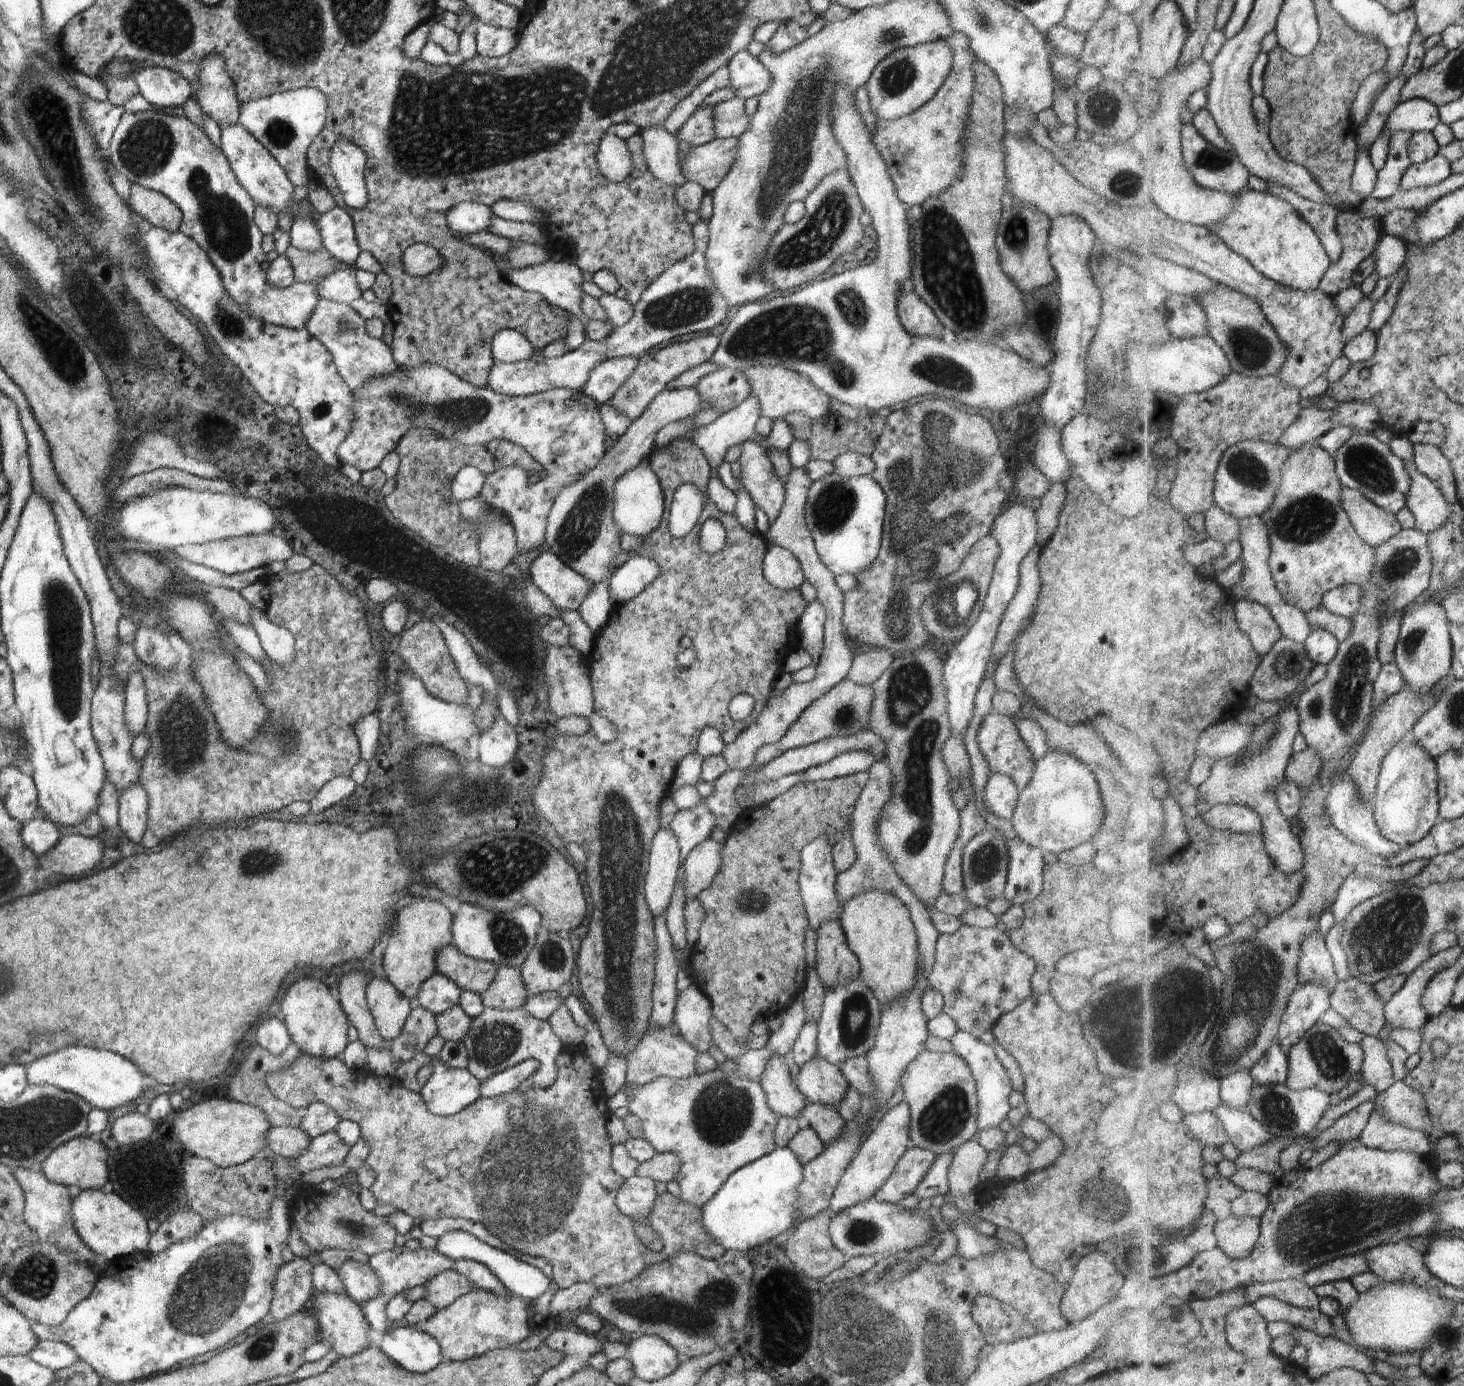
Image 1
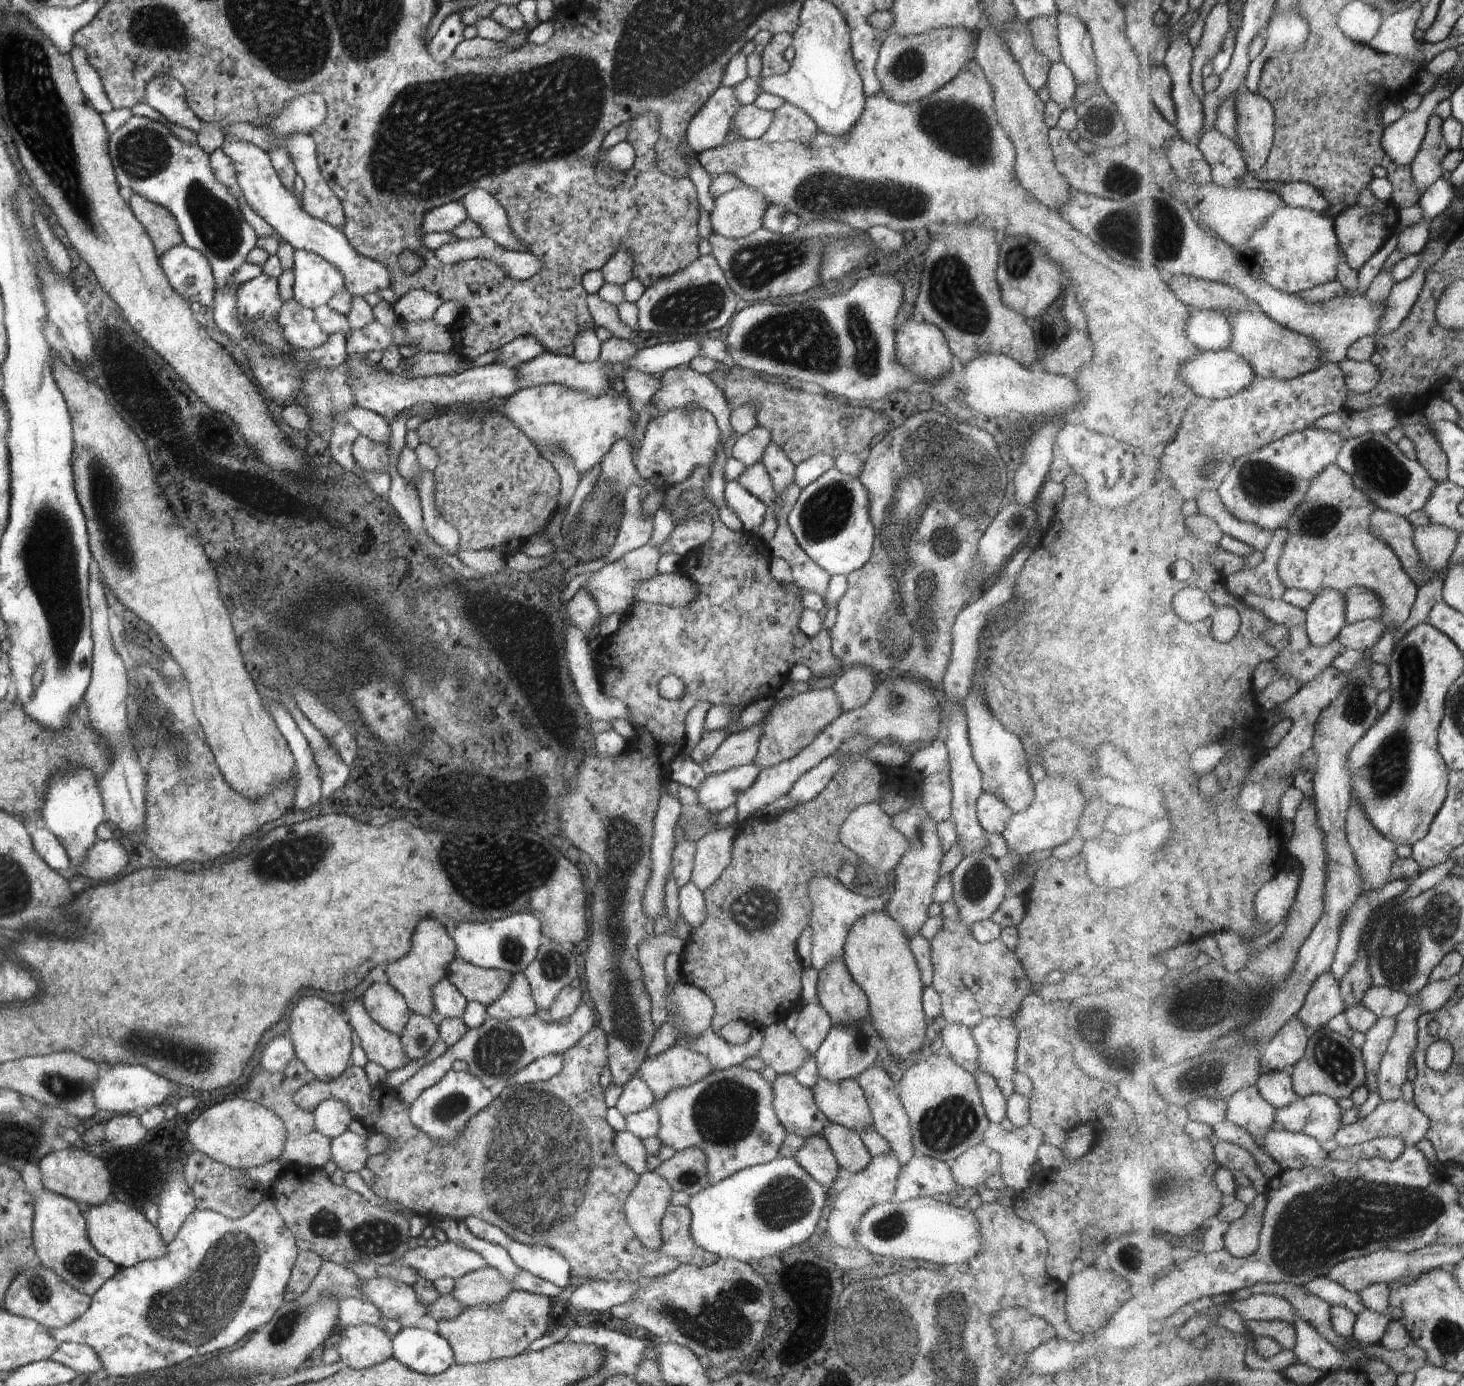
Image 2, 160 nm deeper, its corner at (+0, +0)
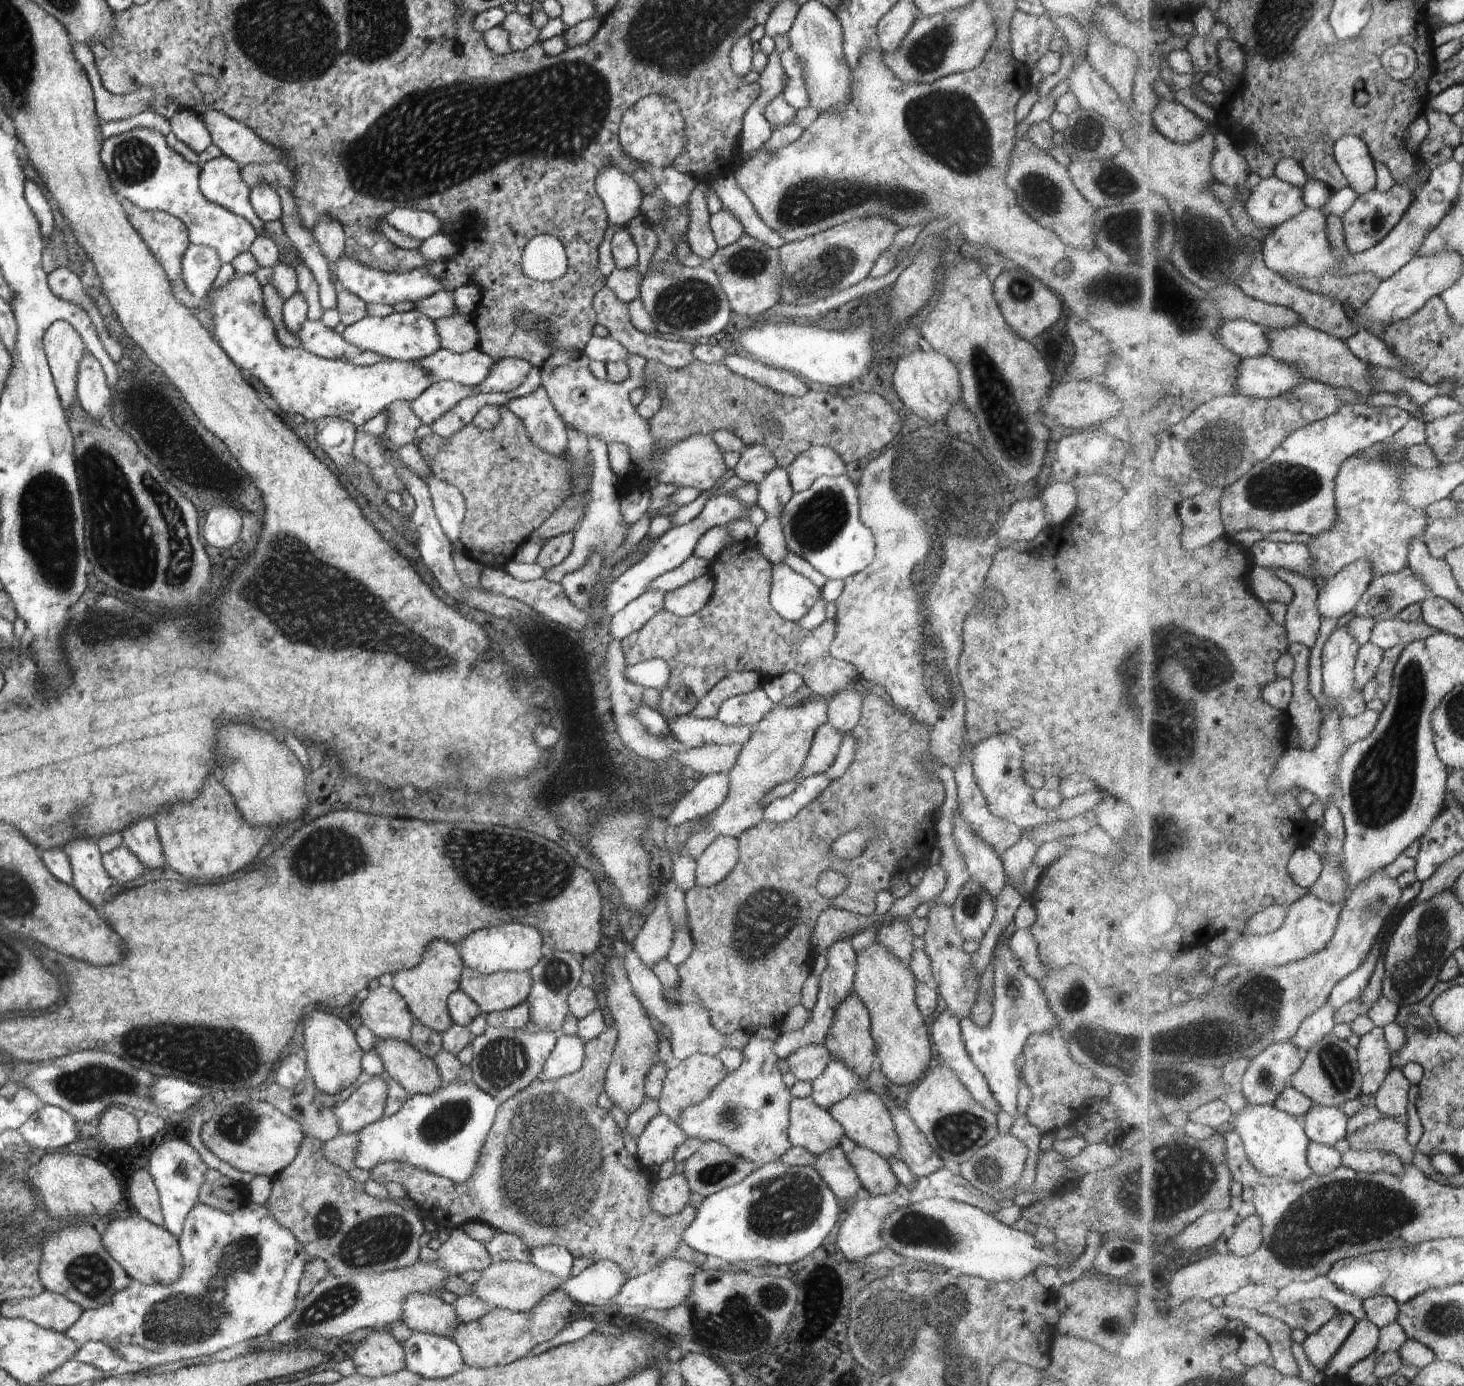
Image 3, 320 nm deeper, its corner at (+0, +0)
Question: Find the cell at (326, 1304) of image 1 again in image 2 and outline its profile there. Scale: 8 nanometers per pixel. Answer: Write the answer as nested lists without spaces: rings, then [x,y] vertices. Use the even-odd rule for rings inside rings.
[[[358,1325],[342,1330],[342,1339],[336,1350],[345,1366],[362,1370],[393,1358],[393,1337],[378,1326]]]

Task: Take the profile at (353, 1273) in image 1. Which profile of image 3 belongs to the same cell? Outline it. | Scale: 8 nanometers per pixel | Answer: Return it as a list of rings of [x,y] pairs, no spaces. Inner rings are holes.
[[[413,1293],[406,1299],[402,1320],[413,1331],[448,1338],[462,1323],[451,1304],[440,1297],[422,1293]]]

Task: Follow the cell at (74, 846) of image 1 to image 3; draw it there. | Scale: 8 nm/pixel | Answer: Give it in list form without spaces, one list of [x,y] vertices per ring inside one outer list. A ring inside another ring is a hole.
[[[122,846],[101,856],[105,871],[116,883],[134,882],[144,874],[145,866],[127,847]]]

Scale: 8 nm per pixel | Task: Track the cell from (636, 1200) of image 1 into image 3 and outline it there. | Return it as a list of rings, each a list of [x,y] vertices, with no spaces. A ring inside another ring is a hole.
[[[680,1173],[656,1182],[651,1190],[650,1204],[662,1216],[673,1215],[689,1204],[691,1194],[688,1181]]]

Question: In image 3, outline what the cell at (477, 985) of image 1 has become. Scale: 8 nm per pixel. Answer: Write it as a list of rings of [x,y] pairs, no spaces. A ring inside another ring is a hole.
[[[466,966],[463,968],[459,982],[459,988],[480,1007],[485,1015],[505,1011],[524,1003],[530,994],[532,985],[533,980],[528,971],[498,971],[491,975],[481,975]]]

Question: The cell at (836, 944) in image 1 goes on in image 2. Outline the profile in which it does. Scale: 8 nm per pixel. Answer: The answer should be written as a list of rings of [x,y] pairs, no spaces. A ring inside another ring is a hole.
[[[835,959],[818,976],[816,998],[834,1027],[858,1025],[869,1016],[867,996],[854,982],[844,960]]]

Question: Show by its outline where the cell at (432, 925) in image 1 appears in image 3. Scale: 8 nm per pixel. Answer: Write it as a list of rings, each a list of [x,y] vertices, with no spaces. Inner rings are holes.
[[[433,940],[425,948],[419,965],[393,976],[394,989],[402,995],[415,1020],[442,1034],[454,1024],[447,1002],[449,996],[460,989],[459,982],[464,967],[462,957],[453,944]]]

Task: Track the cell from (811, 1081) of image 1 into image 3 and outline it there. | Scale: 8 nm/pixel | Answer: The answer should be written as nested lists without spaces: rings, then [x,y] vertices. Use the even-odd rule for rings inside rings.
[[[862,1087],[858,1092],[833,1104],[828,1112],[842,1126],[845,1136],[859,1147],[870,1149],[885,1159],[890,1159],[891,1157],[899,1158],[899,1134],[896,1132],[891,1114],[886,1108],[883,1098],[873,1093],[867,1087]]]

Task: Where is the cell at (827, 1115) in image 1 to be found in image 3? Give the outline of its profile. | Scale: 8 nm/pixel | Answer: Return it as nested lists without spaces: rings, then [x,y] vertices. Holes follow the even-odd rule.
[[[858,1145],[846,1156],[862,1186],[872,1195],[889,1195],[898,1188],[899,1180],[884,1157]]]

